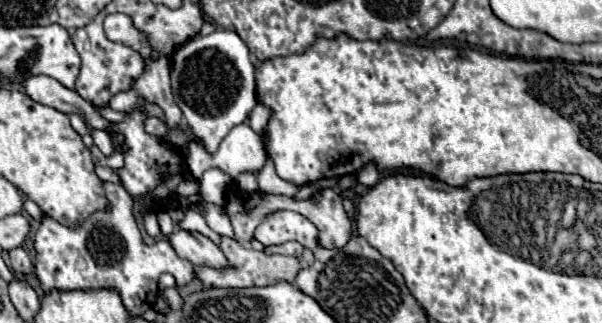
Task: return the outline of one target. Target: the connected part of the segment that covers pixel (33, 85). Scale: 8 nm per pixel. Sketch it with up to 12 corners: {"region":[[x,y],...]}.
{"region":[[50,76],[22,80],[24,94],[64,114],[88,118],[90,128],[110,128],[90,102]]}

